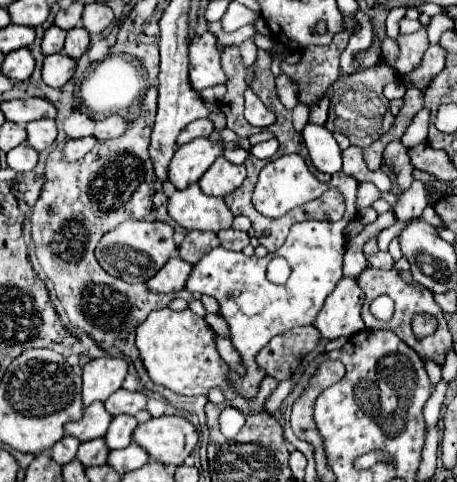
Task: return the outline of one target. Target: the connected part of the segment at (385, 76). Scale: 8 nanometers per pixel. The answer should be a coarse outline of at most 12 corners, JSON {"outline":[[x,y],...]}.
{"outline":[[389,65],[337,79],[327,129],[359,149],[395,117],[383,87]]}

